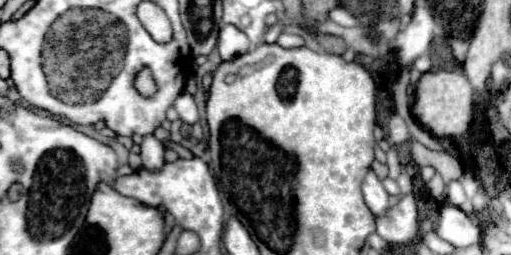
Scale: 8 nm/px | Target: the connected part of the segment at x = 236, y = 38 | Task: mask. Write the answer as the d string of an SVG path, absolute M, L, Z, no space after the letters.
M222 25L220 37L218 37L218 49L220 49L220 57L224 61L230 61L236 55L246 53L250 49L250 41L248 41L246 33L242 33L238 27Z

